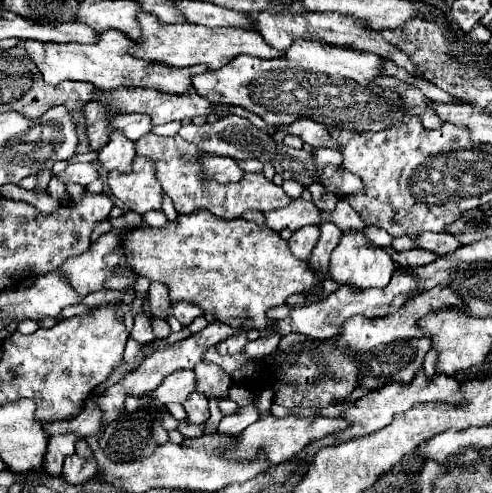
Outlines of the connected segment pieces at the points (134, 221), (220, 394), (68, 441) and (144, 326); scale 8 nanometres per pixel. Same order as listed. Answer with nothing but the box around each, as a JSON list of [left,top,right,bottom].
[[107,211,143,229],[193,363,233,399],[43,433,79,475],[131,313,155,345]]

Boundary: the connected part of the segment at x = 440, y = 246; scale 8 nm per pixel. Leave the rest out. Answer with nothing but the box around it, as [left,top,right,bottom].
[413,233,459,255]

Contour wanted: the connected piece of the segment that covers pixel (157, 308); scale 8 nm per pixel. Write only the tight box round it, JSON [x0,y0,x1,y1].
[149,283,171,319]

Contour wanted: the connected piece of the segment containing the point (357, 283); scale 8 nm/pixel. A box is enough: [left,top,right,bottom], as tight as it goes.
[329,231,395,289]

